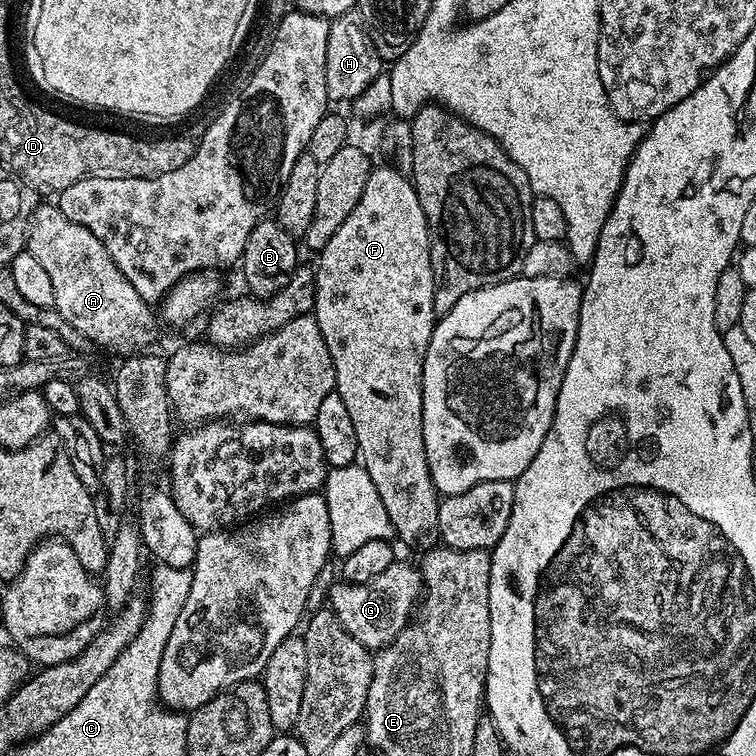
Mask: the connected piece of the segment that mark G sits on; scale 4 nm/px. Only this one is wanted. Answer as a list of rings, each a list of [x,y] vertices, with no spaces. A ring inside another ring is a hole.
[[[395,560],[370,584],[335,581],[329,590],[328,604],[352,638],[370,650],[379,650],[392,643],[399,632],[409,625],[422,595],[421,571],[415,565]]]

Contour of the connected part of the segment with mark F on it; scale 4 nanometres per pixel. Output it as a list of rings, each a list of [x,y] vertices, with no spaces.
[[[391,166],[373,167],[368,175],[366,190],[362,190],[362,198],[358,198],[358,206],[350,210],[350,218],[338,226],[338,234],[326,242],[324,248],[319,249],[320,261],[315,261],[316,269],[316,307],[314,315],[318,322],[318,330],[322,330],[322,338],[326,338],[326,350],[330,350],[330,358],[334,362],[336,375],[335,391],[342,398],[350,419],[354,421],[354,434],[358,434],[358,460],[364,465],[366,474],[370,474],[378,494],[382,498],[382,506],[386,506],[386,514],[390,514],[390,522],[396,527],[396,536],[406,543],[413,544],[421,550],[428,550],[440,540],[438,526],[438,510],[441,497],[438,495],[432,475],[426,462],[426,446],[422,438],[422,374],[424,373],[424,359],[426,350],[430,346],[432,331],[436,329],[438,319],[434,310],[434,270],[430,262],[430,246],[428,245],[428,223],[426,214],[418,202],[416,187],[405,173]]]

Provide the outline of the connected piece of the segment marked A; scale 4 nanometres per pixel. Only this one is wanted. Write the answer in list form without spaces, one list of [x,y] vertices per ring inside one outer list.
[[[37,203],[28,225],[26,250],[49,274],[54,288],[55,307],[66,322],[83,334],[93,345],[101,344],[127,358],[153,347],[158,316],[153,305],[130,286],[126,274],[114,266],[106,246],[78,222],[70,222],[55,204]]]

